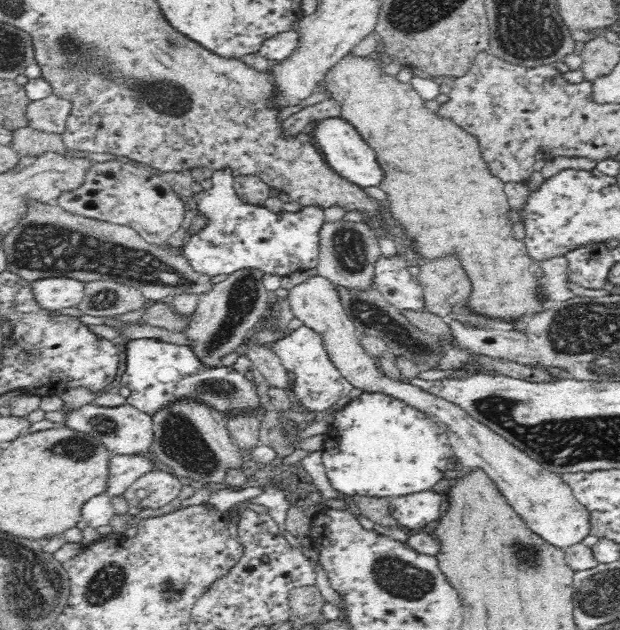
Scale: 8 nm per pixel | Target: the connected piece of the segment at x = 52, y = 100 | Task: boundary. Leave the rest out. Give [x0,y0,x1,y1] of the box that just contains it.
[27,95,72,136]

